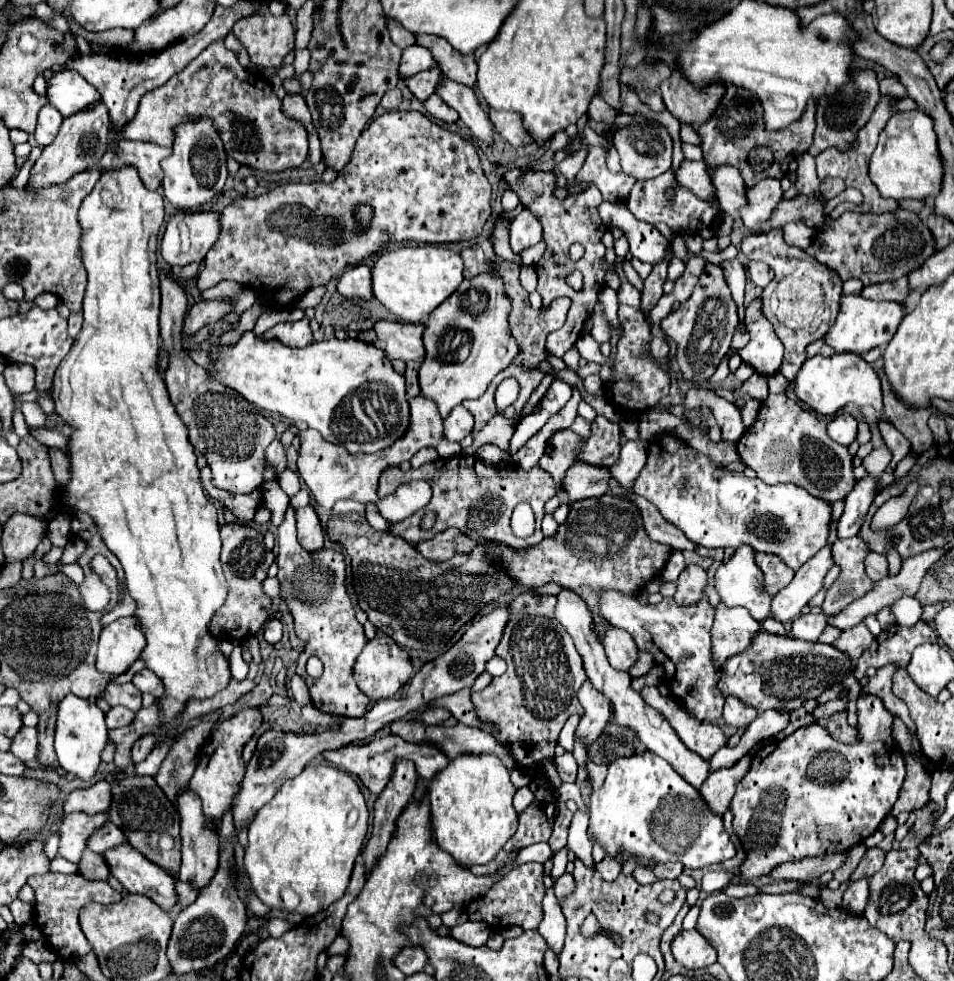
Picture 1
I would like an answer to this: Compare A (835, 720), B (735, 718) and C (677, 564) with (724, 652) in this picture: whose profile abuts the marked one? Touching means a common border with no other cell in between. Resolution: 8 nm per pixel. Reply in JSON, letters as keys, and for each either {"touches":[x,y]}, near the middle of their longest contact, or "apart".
{"A":"apart","B":"apart","C":"apart"}

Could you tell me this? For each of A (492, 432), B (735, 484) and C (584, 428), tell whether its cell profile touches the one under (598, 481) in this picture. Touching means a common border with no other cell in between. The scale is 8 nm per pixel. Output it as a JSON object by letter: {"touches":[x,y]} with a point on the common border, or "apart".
{"A":"apart","B":"apart","C":"apart"}

